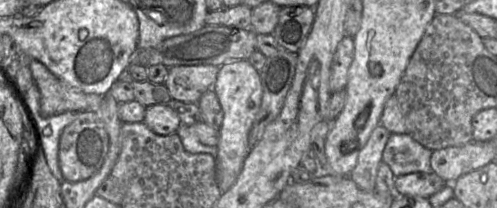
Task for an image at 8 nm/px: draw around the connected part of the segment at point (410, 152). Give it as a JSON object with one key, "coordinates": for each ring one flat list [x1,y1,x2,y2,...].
{"coordinates":[[392,133,384,148,382,160,389,165,395,177,415,172,431,173,432,152,408,133]]}

